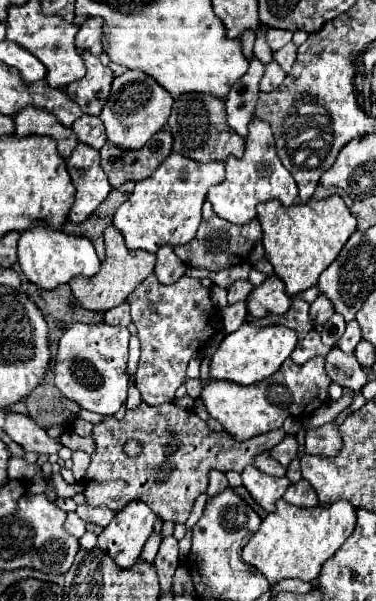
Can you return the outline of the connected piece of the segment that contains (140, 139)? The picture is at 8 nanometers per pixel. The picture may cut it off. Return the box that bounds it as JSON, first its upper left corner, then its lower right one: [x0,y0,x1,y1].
[100,70,172,150]

